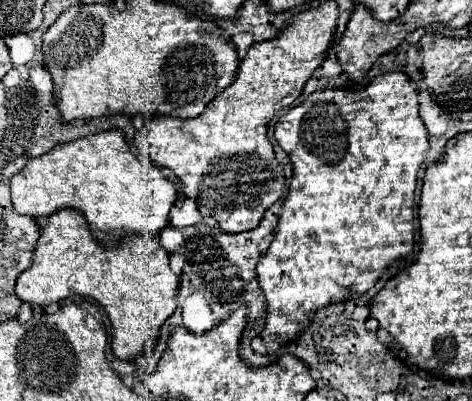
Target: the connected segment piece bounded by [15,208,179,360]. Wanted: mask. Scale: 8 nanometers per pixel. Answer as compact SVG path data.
M69 208L59 210L47 218L47 226L41 230L37 248L33 252L33 264L19 274L15 286L15 294L19 296L19 300L31 306L41 306L43 310L49 304L59 304L75 296L97 300L111 320L111 348L115 358L119 360L135 360L144 353L145 346L156 344L163 322L177 308L177 292L179 292L179 276L169 268L169 254L159 244L159 238L129 236L123 238L119 248L103 250L91 236L85 216Z

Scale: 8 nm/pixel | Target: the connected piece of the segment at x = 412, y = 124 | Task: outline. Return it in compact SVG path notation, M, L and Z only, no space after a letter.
M403 72L381 74L381 76L373 78L373 82L369 86L365 86L361 92L345 92L345 90L333 88L333 86L327 86L323 90L313 92L307 100L303 100L301 104L291 108L283 118L279 118L279 122L275 124L275 140L289 154L289 158L293 162L293 180L291 180L289 194L285 198L285 202L283 202L283 208L279 212L279 224L277 224L277 230L275 230L275 238L273 238L269 250L257 262L257 278L259 278L261 290L265 294L265 298L267 298L267 322L265 322L265 328L251 342L251 348L257 354L273 354L273 352L277 352L281 342L297 338L303 330L307 330L311 326L313 314L317 314L317 310L321 310L321 308L325 308L329 304L337 304L337 302L347 302L351 298L359 298L363 292L367 292L369 288L375 286L375 282L385 274L385 270L395 260L407 258L409 254L413 254L413 242L415 242L413 240L415 238L415 224L413 224L415 182L417 182L417 170L419 170L419 166L421 166L421 162L425 158L425 152L429 150L427 128L425 128L425 124L423 124L423 120L419 116L417 90L415 90L413 82Z

